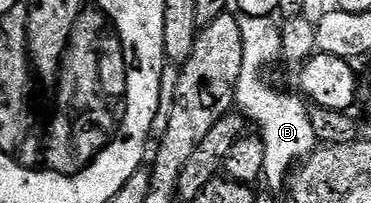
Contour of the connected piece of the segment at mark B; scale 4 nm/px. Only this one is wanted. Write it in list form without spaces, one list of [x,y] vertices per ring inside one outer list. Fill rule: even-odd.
[[[257,17],[255,21],[250,21],[250,31],[242,31],[242,71],[236,85],[235,106],[260,129],[258,131],[265,147],[263,180],[270,185],[283,186],[290,170],[311,154],[318,147],[318,142],[309,108],[303,98],[296,93],[292,95],[280,91],[262,79],[264,67],[276,61],[274,51],[281,51],[280,33],[274,33],[275,30],[266,23],[266,17]]]

